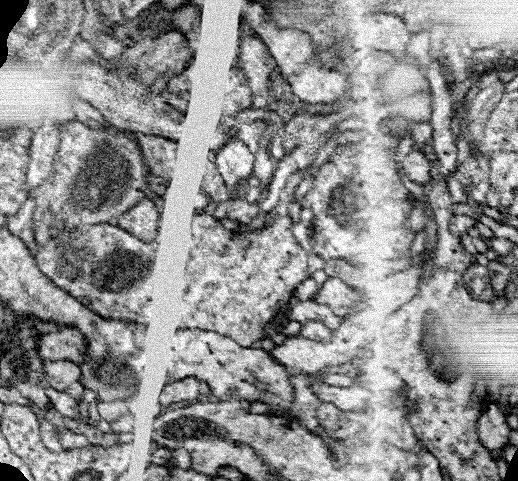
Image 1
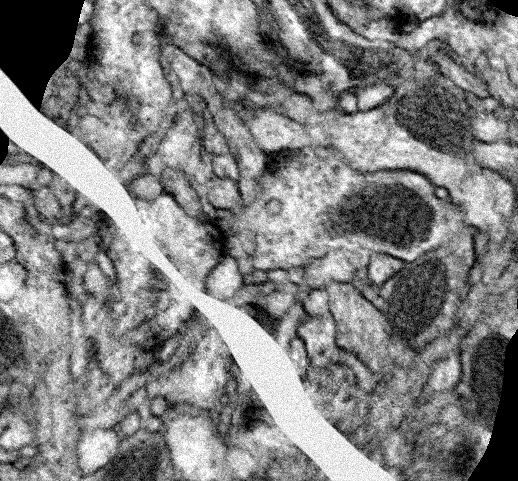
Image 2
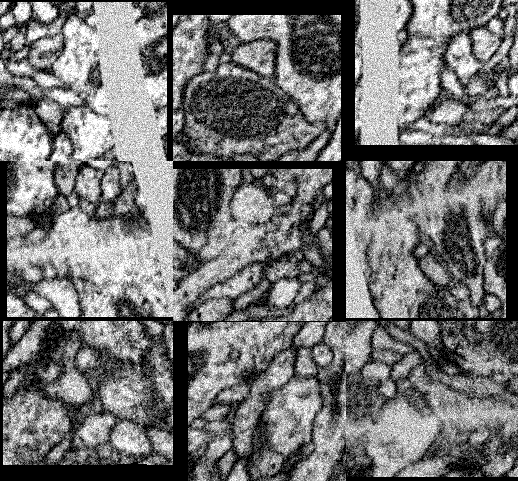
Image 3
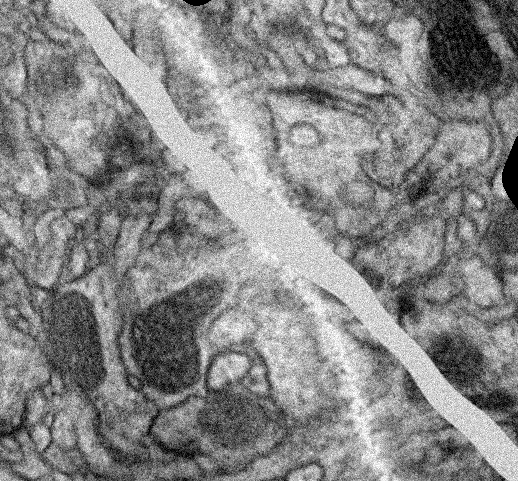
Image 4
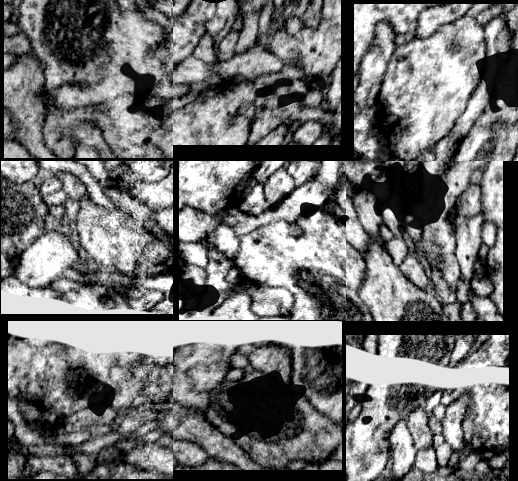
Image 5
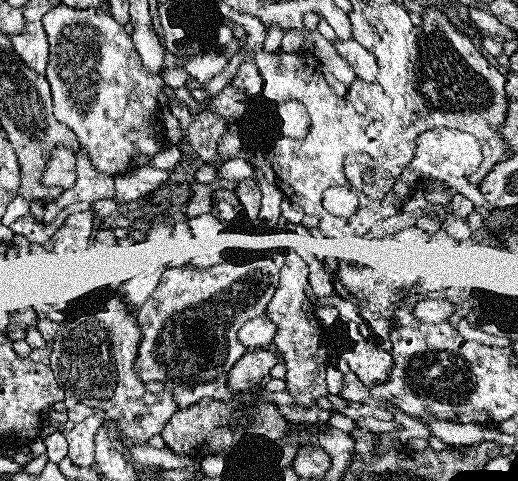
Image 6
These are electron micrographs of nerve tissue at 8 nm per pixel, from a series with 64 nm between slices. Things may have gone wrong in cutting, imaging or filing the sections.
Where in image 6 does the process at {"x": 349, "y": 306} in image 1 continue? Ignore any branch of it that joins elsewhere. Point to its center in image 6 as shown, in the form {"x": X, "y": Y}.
{"x": 247, "y": 192}

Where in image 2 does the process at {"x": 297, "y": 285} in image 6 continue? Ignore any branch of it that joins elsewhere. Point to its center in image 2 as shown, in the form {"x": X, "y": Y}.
{"x": 359, "y": 325}

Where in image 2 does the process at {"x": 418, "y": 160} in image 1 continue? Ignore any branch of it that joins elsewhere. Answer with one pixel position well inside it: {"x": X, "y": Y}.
{"x": 93, "y": 279}

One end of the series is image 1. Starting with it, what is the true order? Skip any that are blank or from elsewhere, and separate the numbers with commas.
1, 3, 2, 5, 4, 6

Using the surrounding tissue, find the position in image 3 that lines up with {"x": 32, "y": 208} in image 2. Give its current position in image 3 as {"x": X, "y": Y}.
{"x": 13, "y": 33}

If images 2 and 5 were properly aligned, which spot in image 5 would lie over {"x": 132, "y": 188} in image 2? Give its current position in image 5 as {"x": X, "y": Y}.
{"x": 243, "y": 90}

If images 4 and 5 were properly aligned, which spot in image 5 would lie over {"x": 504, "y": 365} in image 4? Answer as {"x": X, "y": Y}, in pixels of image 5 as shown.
{"x": 26, "y": 388}

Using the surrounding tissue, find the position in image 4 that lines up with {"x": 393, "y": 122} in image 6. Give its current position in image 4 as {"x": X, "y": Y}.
{"x": 405, "y": 120}

